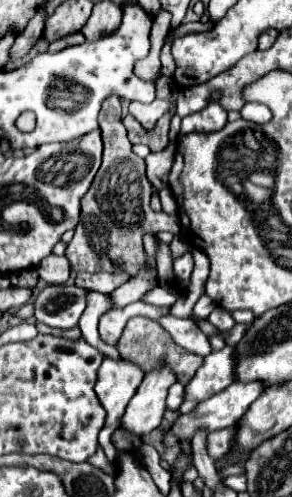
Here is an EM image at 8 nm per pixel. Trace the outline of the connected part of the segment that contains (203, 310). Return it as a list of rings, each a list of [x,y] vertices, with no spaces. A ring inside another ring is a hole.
[[[206,296],[206,298],[198,298],[198,302],[196,302],[196,306],[194,306],[194,318],[200,318],[200,320],[206,320],[208,318],[208,314],[212,312],[216,308],[216,304]]]

